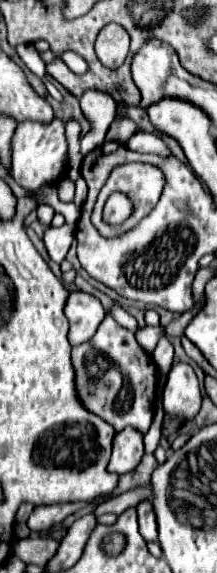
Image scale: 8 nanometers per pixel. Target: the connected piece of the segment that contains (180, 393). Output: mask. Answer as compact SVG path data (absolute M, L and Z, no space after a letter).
M179 362L173 364L165 390L163 390L163 408L169 414L179 414L185 420L191 420L201 408L201 390L199 380L191 364Z

